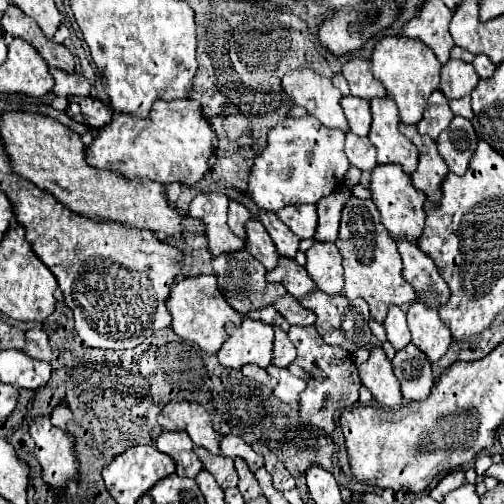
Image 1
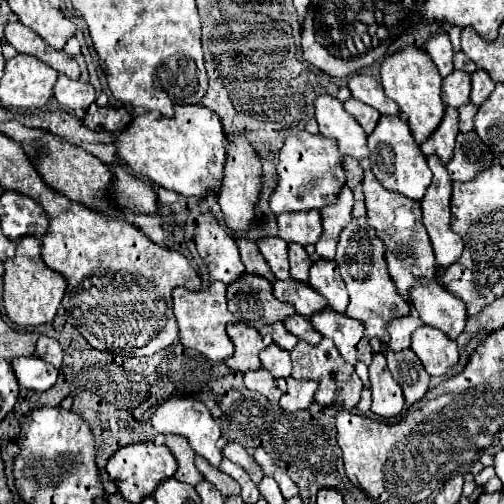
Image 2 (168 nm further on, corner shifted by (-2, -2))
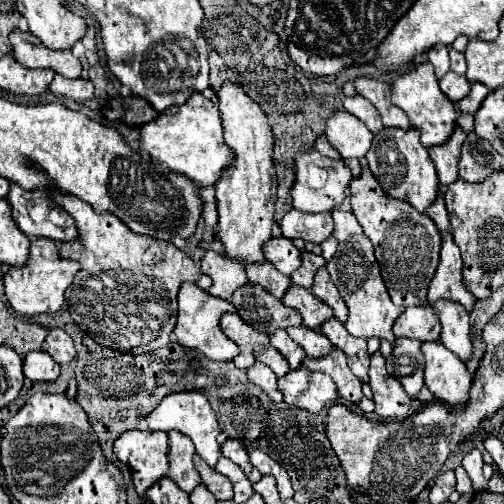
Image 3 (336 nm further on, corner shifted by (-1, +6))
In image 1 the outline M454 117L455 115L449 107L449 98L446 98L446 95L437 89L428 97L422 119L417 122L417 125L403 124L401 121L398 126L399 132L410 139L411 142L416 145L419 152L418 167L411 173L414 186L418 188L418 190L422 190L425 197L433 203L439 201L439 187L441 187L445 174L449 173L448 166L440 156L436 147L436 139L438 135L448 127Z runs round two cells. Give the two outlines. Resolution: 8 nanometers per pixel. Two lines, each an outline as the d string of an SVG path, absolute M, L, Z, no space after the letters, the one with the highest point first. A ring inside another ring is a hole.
M437 89L428 97L422 119L417 122L418 133L436 141L438 135L448 127L454 117L449 107L449 98Z
M401 121L398 128L403 136L416 145L419 152L418 167L411 173L414 186L422 190L431 202L437 203L440 197L439 187L449 170L438 152L436 141L418 133L417 125L403 124Z

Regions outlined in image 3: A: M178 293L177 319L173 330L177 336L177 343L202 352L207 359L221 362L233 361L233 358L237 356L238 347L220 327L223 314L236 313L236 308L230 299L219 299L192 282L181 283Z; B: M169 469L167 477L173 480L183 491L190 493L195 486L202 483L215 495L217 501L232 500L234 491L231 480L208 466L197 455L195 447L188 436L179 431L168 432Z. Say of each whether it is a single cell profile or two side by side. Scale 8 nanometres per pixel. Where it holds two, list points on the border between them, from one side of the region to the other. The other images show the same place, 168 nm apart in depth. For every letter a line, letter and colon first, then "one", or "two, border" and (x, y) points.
A: one
B: two, border (196, 453), (192, 456), (192, 462), (201, 482)

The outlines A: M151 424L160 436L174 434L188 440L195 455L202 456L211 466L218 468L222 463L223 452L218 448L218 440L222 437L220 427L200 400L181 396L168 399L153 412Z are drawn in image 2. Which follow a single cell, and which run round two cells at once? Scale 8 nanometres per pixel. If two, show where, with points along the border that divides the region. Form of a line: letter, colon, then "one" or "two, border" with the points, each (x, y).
A: one

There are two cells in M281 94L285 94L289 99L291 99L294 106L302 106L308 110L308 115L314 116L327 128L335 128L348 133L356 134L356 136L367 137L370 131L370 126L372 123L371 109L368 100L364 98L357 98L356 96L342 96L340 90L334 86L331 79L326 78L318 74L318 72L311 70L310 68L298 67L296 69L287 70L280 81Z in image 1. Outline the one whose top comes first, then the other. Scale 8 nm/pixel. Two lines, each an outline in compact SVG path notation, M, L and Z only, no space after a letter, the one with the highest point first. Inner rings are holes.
M298 67L283 74L280 89L294 106L306 108L308 115L316 117L323 126L348 133L347 120L340 107L343 96L331 79L310 68Z
M349 95L341 98L340 107L344 111L349 131L356 136L367 137L372 123L369 101Z

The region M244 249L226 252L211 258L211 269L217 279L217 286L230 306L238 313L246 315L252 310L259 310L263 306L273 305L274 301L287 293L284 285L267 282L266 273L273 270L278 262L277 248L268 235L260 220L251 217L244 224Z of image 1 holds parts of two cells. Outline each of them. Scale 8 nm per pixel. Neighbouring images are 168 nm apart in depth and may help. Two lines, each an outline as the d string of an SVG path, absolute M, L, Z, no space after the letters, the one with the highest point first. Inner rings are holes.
M251 217L244 224L244 249L262 262L267 271L273 270L278 262L277 248L260 220Z
M237 250L219 254L211 258L211 269L217 279L217 286L230 306L238 313L246 315L252 310L259 310L263 306L273 305L274 301L287 293L284 285L267 282L267 270L258 259L247 253L247 250Z

